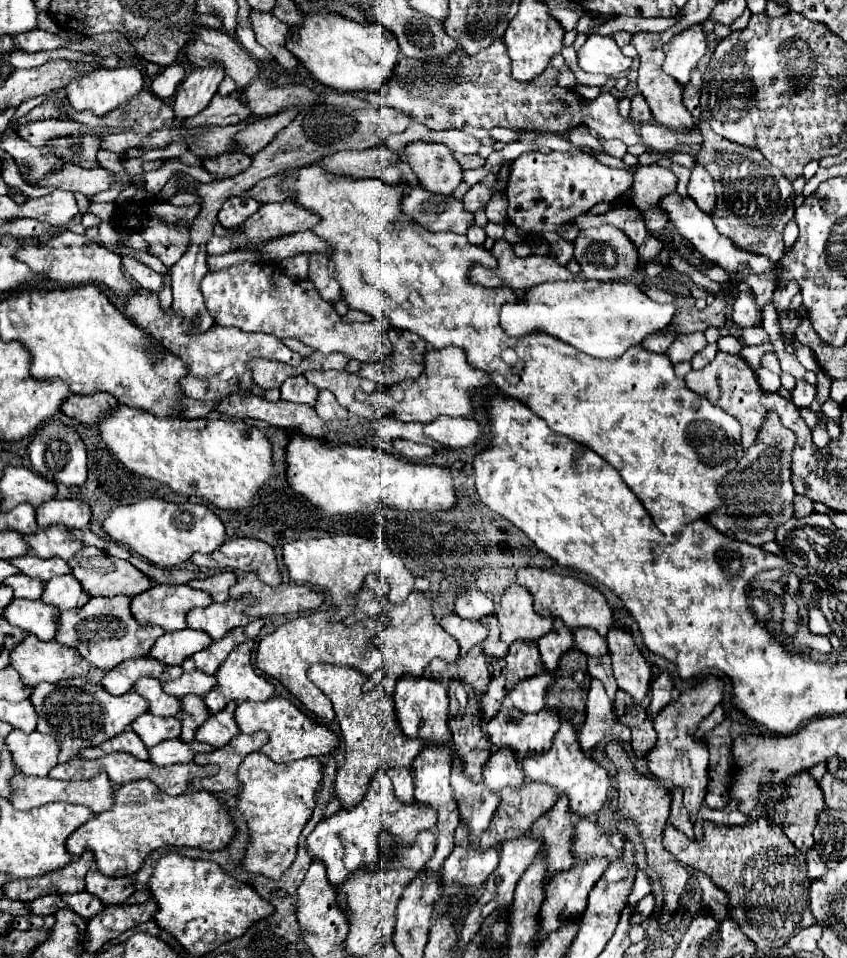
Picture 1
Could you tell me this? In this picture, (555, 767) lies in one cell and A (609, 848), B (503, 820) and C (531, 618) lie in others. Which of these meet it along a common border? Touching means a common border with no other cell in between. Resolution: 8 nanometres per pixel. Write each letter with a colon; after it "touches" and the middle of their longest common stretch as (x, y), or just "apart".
A: touches (585, 816)
B: touches (545, 784)
C: apart

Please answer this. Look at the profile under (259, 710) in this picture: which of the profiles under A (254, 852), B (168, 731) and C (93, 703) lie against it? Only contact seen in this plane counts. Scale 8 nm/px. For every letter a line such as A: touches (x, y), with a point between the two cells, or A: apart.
A: touches (287, 761)
B: apart
C: apart

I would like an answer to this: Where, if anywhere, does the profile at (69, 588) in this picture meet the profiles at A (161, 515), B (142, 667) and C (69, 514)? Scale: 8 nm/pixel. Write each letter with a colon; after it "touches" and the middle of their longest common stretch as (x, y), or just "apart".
A: apart
B: apart
C: apart

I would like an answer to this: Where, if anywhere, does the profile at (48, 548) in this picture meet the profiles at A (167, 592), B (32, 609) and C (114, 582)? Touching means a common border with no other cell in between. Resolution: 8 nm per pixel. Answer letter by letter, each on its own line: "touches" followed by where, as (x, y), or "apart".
A: apart
B: apart
C: touches (75, 553)

